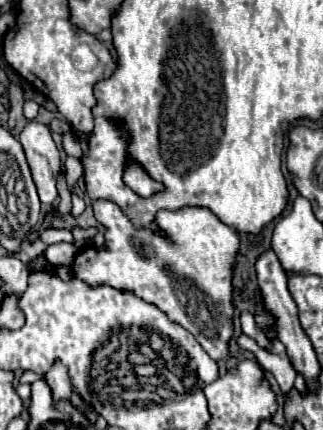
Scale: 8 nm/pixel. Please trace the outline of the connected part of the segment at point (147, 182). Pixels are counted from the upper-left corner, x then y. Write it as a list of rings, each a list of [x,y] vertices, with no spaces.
[[[137,161],[125,163],[123,183],[129,189],[133,189],[139,197],[153,197],[153,195],[165,191],[165,187],[159,181],[155,181],[153,177],[149,177],[149,173],[145,173],[145,169],[141,165],[137,165]]]

